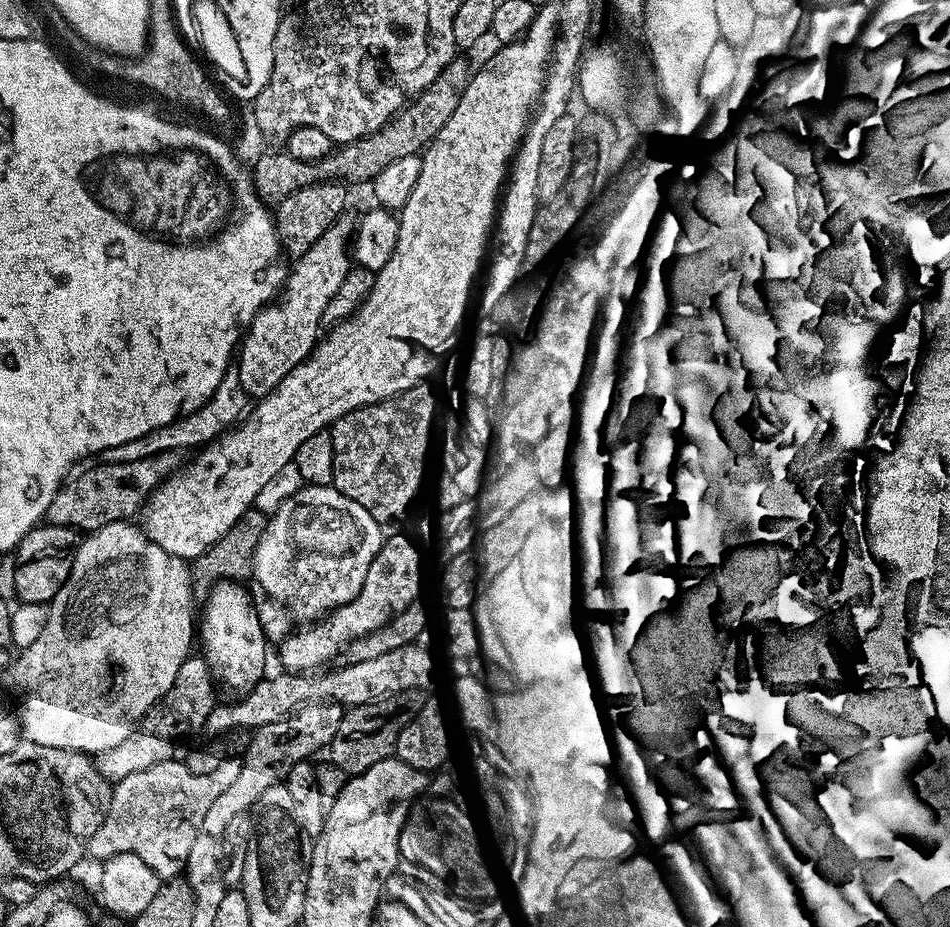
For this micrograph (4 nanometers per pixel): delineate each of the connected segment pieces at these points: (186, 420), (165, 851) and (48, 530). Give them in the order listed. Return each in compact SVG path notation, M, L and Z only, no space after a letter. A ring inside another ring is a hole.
M229 370L224 373L212 398L206 403L195 407L187 414L181 415L174 423L168 424L166 427L160 427L148 435L143 435L142 438L136 438L131 442L123 443L121 446L111 447L100 452L98 454L99 461L105 464L121 464L122 462L138 461L140 458L157 456L162 452L189 450L188 448L192 446L198 448L211 443L222 431L235 423L234 417L243 413L239 398L241 399L239 380L235 371Z
M173 758L158 762L146 770L138 770L138 774L126 774L126 778L115 781L104 821L102 826L98 826L98 830L94 830L90 838L86 849L87 855L93 856L97 862L103 862L117 852L136 854L156 875L160 876L161 881L177 879L185 871L190 846L193 845L198 828L202 826L206 810L210 810L214 798L218 798L218 794L222 794L222 790L226 790L226 786L230 786L234 778L238 778L239 769L240 760L229 758L214 770L206 774L198 774L191 772L183 759Z
M47 522L30 530L26 538L14 551L16 569L14 570L15 599L19 603L38 602L48 604L62 590L70 570L74 566L74 558L78 554L82 536L77 529L58 526Z

